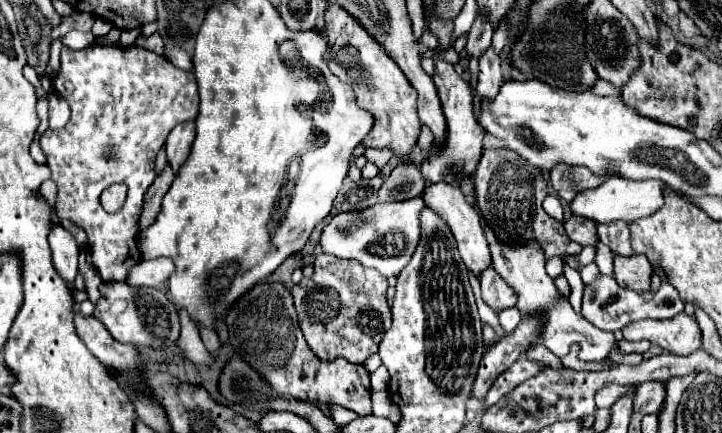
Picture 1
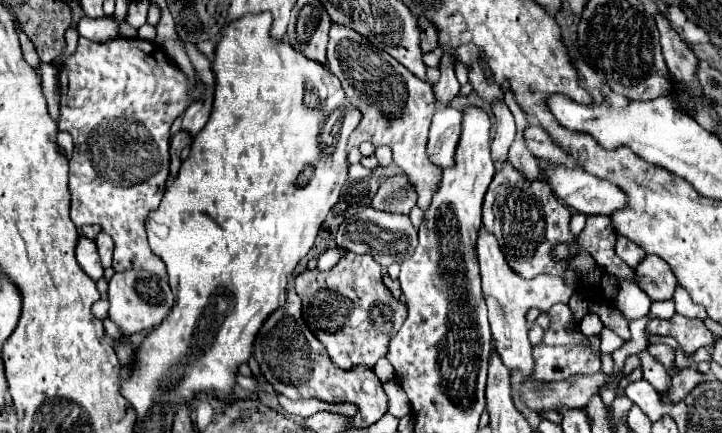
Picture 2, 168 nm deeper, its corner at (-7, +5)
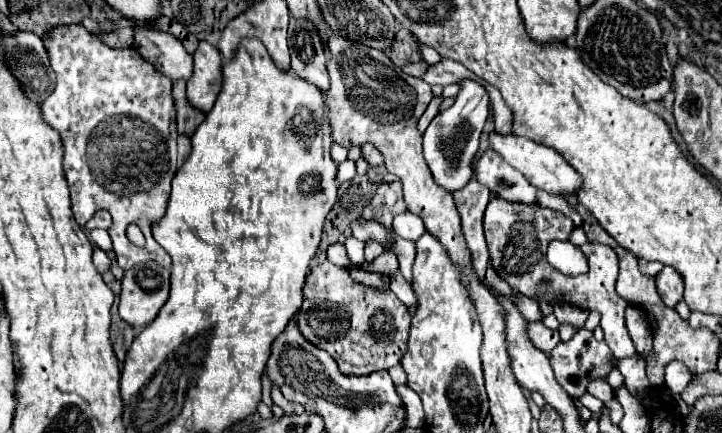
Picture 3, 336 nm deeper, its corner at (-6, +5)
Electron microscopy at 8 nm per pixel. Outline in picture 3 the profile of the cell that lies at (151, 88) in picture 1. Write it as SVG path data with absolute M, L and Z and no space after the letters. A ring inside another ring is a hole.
M70 24L70 26L56 26L56 28L50 28L46 34L44 34L44 46L48 50L48 56L50 56L50 66L52 70L56 72L56 78L58 78L58 84L54 88L54 92L40 104L40 110L42 110L42 118L48 126L52 126L60 138L62 138L62 146L64 146L64 158L62 158L62 166L64 166L64 176L68 180L68 188L70 188L70 202L72 202L72 212L74 212L74 218L80 226L84 226L98 210L108 210L110 216L112 216L112 226L108 228L108 234L112 238L112 246L114 246L114 252L116 252L116 262L122 270L128 270L132 268L134 264L140 264L140 262L150 262L150 260L156 260L158 264L162 264L164 268L170 268L170 256L168 252L154 240L152 236L152 224L156 224L162 216L164 216L164 210L168 206L168 194L170 194L170 182L176 174L176 138L178 138L178 132L176 132L176 110L174 110L174 98L172 98L172 82L158 74L148 62L142 60L142 56L136 52L136 48L124 48L124 50L114 50L114 48L108 48L106 44L102 44L96 36L92 36L82 24ZM128 224L136 224L144 236L146 236L146 246L144 248L138 248L134 246L128 238L126 238L126 228Z

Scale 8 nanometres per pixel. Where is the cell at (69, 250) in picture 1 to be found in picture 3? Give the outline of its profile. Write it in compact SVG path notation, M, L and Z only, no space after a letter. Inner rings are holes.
M94 248L94 266L96 266L96 270L98 270L100 274L110 268L110 258L108 258L106 252L100 250L100 248Z

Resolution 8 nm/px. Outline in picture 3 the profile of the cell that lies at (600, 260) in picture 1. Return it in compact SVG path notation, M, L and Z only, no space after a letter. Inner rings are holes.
M672 362L666 366L666 386L670 388L672 394L682 394L686 384L690 382L692 374L682 362Z

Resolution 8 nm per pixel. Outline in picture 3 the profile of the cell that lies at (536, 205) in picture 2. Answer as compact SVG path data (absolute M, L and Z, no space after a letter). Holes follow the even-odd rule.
M492 194L490 204L484 214L484 234L490 250L490 262L494 270L504 278L514 290L526 294L528 298L534 298L536 302L568 302L572 306L580 306L586 310L598 310L602 314L602 330L604 340L610 346L612 354L622 360L628 356L634 356L634 344L624 324L624 312L628 308L628 302L620 298L614 290L616 278L618 278L618 258L616 252L610 246L604 244L584 244L580 250L584 252L588 260L588 272L584 276L572 278L564 276L556 268L550 268L546 260L546 248L552 240L570 240L570 234L574 230L574 222L568 220L562 212L542 208L542 206L522 206L506 202Z

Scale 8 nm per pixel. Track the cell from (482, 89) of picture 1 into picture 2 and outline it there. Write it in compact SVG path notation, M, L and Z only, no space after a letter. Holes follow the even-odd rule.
M493 100L491 112L495 116L495 138L491 142L491 156L495 162L503 162L515 138L515 120L503 100Z

